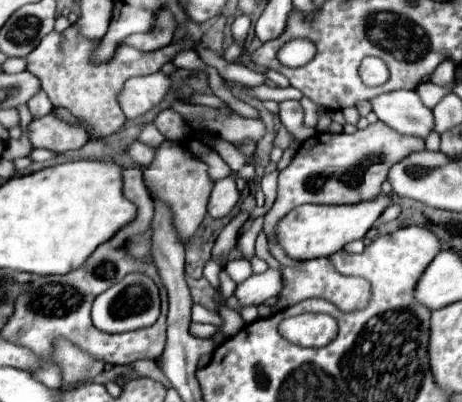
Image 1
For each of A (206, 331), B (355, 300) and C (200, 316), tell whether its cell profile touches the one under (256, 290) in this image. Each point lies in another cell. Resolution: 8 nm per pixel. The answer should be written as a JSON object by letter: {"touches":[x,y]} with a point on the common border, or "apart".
{"A":"apart","B":{"touches":[282,283]},"C":"apart"}

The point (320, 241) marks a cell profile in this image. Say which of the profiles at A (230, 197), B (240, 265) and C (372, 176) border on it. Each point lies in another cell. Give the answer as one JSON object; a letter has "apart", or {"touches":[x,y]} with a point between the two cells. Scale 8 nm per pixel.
{"A":"apart","B":"apart","C":{"touches":[316,203]}}

